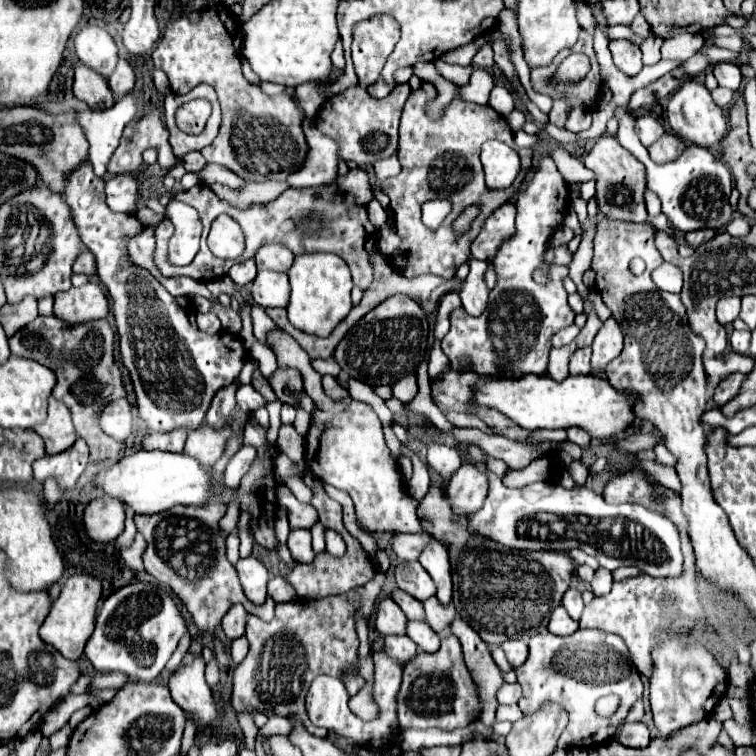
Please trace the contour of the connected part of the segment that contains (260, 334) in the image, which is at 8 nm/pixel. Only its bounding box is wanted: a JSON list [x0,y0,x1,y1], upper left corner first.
[250,302,276,343]

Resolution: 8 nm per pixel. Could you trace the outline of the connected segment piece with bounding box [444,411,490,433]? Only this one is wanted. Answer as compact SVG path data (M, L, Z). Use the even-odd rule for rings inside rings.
M446 411L444 413L446 415L446 419L452 423L452 425L456 425L456 427L478 427L478 429L482 429L482 431L490 431L486 425L482 425L482 421L478 419L478 417L474 417L474 415L468 415L468 413L456 413L456 411Z

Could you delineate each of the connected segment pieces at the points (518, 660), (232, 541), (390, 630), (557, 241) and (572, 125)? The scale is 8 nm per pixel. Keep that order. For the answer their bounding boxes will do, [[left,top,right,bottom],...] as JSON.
[[502,640,528,667],[226,531,240,565],[376,597,406,635],[548,225,574,247],[565,109,592,132]]

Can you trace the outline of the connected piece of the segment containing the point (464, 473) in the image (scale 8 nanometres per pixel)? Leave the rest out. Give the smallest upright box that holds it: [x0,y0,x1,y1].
[446,461,488,517]

